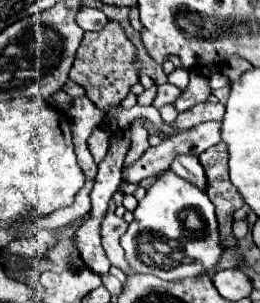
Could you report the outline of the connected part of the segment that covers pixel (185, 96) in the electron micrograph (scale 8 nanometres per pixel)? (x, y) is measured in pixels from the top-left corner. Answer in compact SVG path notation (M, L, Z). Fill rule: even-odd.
M192 71L190 73L190 83L188 83L186 91L176 99L174 107L176 107L176 111L186 111L186 109L190 109L198 103L204 103L210 93L212 93L212 89L208 85L208 77L198 73L198 71Z

